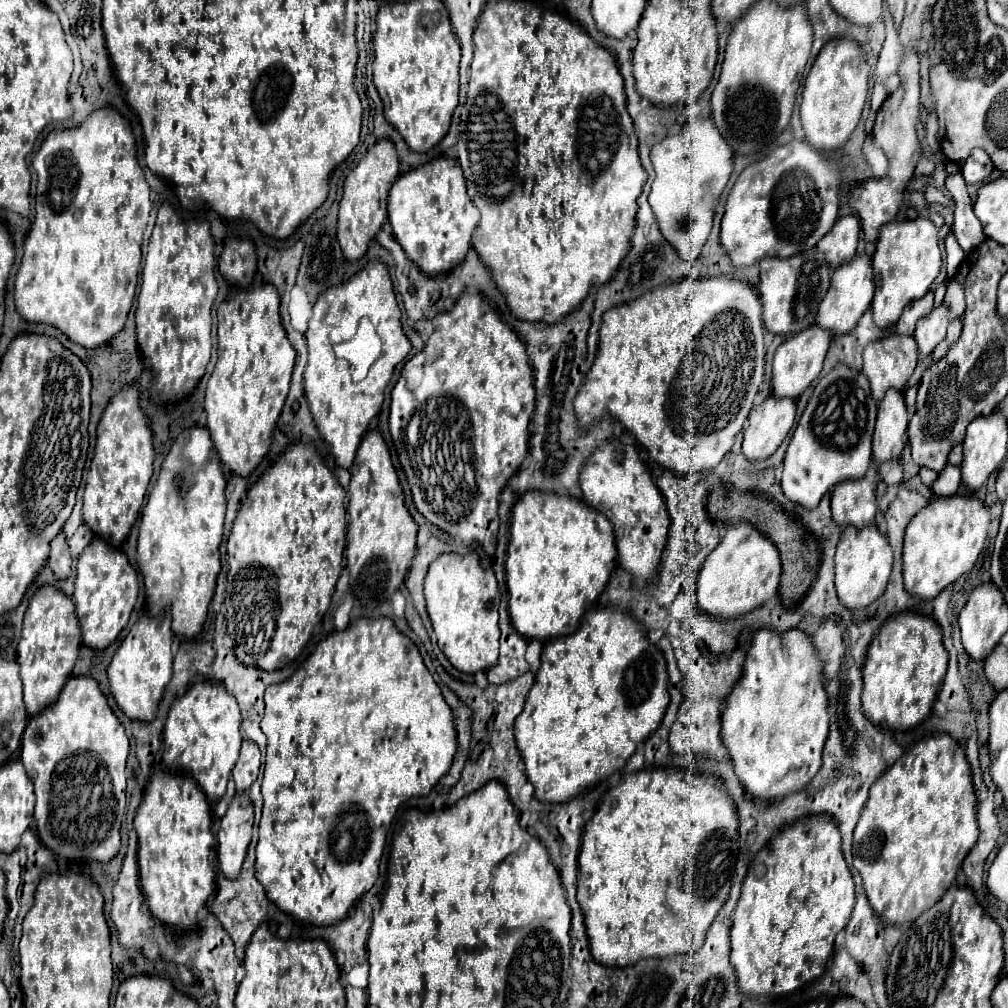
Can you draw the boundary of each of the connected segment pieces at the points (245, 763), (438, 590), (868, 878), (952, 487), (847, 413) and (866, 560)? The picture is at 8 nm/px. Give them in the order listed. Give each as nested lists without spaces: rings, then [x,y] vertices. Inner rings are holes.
[[[243,739],[239,759],[237,759],[235,767],[233,767],[233,781],[235,781],[239,791],[247,791],[253,785],[253,781],[259,775],[259,767],[261,767],[259,747],[253,741]]]
[[[469,551],[467,555],[441,553],[429,565],[425,599],[439,649],[455,669],[477,673],[495,665],[499,657],[499,589],[495,573],[481,567],[477,551]]]
[[[949,733],[915,743],[873,783],[863,815],[855,827],[853,867],[863,879],[871,909],[885,923],[901,925],[915,921],[915,917],[935,905],[951,887],[963,859],[979,837],[975,813],[977,797],[965,749]]]
[[[947,465],[943,473],[939,473],[937,481],[933,483],[933,493],[937,497],[951,497],[957,493],[959,485],[961,485],[961,469]]]
[[[839,363],[819,379],[785,453],[781,487],[787,499],[813,509],[831,485],[845,479],[861,479],[871,465],[875,415],[877,401],[871,397],[869,381],[861,371]]]
[[[865,525],[863,529],[847,527],[839,539],[835,553],[835,589],[841,605],[847,609],[859,609],[873,603],[885,591],[889,573],[893,565],[893,551],[887,537],[877,529],[877,525]]]

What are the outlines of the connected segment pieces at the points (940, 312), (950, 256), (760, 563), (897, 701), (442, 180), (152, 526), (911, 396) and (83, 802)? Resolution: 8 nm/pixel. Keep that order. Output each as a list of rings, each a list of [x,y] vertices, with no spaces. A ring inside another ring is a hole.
[[[939,303],[931,313],[927,313],[927,317],[921,317],[917,321],[917,329],[913,337],[919,345],[921,359],[931,355],[935,345],[945,339],[947,325],[949,325],[949,307],[945,303]]]
[[[947,233],[947,263],[949,263],[949,265],[947,265],[947,267],[949,267],[947,275],[951,277],[951,275],[953,275],[951,269],[957,271],[957,265],[961,263],[961,249],[959,249],[959,245],[957,245],[957,241],[953,239],[951,233]]]
[[[749,523],[729,525],[721,543],[705,559],[697,579],[699,609],[711,617],[735,619],[761,607],[777,595],[781,577],[781,559],[777,547]]]
[[[911,611],[889,617],[871,641],[863,667],[863,713],[871,723],[889,729],[911,729],[931,715],[933,701],[947,671],[941,627],[933,617]]]
[[[437,157],[399,175],[389,189],[387,213],[395,239],[427,275],[451,271],[459,265],[471,247],[471,235],[479,223],[479,211],[471,197],[467,197],[461,165],[449,157]]]
[[[195,425],[193,429],[183,429],[175,439],[169,455],[163,461],[159,479],[147,499],[143,509],[143,519],[139,527],[137,563],[145,577],[147,607],[153,615],[161,613],[165,607],[173,613],[173,631],[181,639],[193,639],[199,635],[209,601],[215,591],[215,579],[219,573],[219,545],[223,537],[223,517],[225,517],[225,473],[219,455],[213,449],[211,435],[205,427]]]
[[[915,385],[907,388],[904,392],[909,421],[911,420],[911,417],[913,417],[913,415],[915,414],[915,400],[917,396],[917,389],[918,386]]]
[[[69,677],[59,699],[41,713],[29,717],[21,741],[21,761],[35,785],[35,827],[41,843],[65,859],[113,859],[121,847],[121,823],[125,819],[125,763],[129,741],[121,721],[111,711],[99,683],[93,677]]]

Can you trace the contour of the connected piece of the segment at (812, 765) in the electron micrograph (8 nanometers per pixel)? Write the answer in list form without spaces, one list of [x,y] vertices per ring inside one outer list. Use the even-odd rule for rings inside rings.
[[[793,627],[783,633],[759,629],[753,635],[751,647],[747,649],[743,673],[727,697],[725,711],[721,715],[721,735],[727,747],[739,783],[751,795],[759,799],[783,799],[791,793],[801,791],[821,767],[821,751],[829,735],[827,715],[827,691],[823,683],[823,661],[811,637]]]

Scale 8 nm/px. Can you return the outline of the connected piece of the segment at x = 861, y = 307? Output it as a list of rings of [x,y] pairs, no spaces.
[[[855,255],[851,261],[839,265],[831,277],[831,287],[827,291],[827,297],[823,297],[819,311],[817,311],[817,325],[823,329],[833,331],[835,335],[849,333],[859,317],[865,313],[865,309],[871,305],[873,299],[873,269],[871,269],[871,259],[867,255]]]

